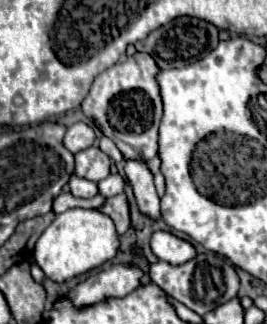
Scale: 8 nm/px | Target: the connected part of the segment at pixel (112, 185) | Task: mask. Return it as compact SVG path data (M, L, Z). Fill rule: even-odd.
M108 175L106 179L102 179L98 183L98 191L102 197L112 197L112 195L118 195L122 193L122 187L124 187L124 181L120 175Z

